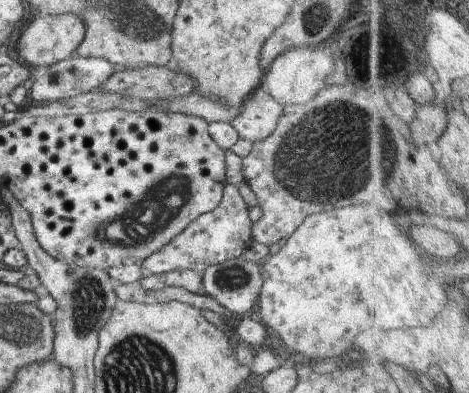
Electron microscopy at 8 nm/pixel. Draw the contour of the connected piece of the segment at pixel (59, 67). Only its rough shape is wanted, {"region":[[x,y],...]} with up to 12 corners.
{"region":[[73,53],[38,70],[28,94],[41,102],[95,91],[112,73]]}

